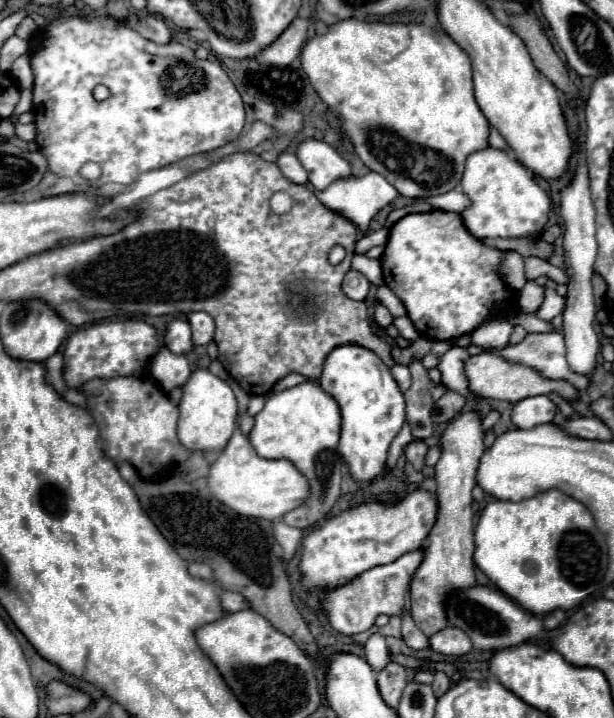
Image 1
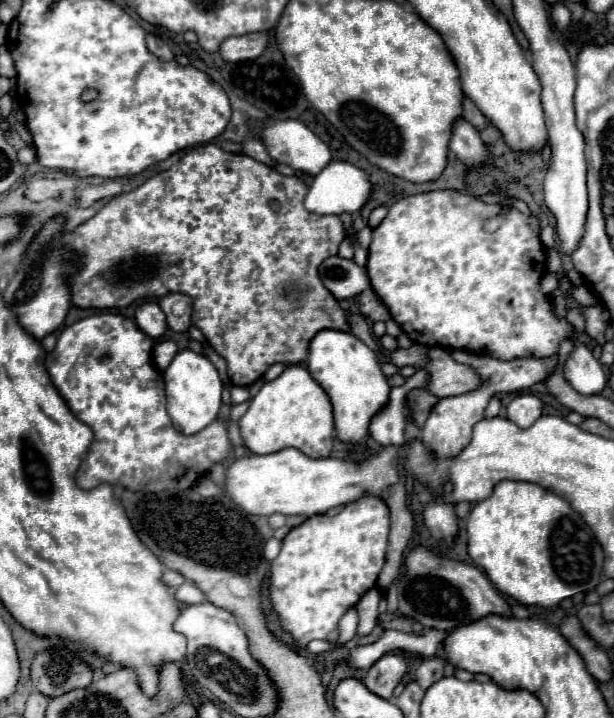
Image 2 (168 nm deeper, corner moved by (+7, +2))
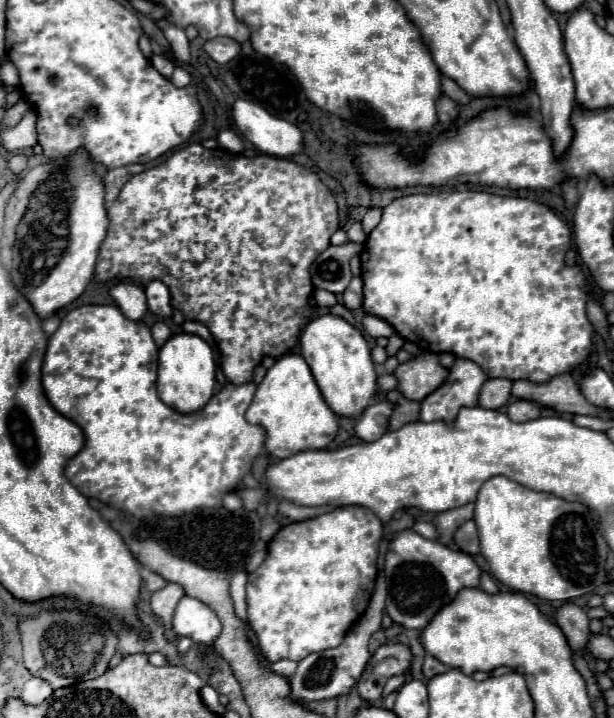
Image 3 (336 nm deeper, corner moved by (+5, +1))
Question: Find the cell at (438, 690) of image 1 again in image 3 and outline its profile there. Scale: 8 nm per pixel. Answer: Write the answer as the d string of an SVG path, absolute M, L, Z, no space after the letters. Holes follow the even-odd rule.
M426 654L426 658L424 658L424 666L422 666L422 672L424 672L426 678L434 678L436 674L442 674L442 672L446 672L446 670L448 670L446 664L442 664L442 662L436 660L434 656Z

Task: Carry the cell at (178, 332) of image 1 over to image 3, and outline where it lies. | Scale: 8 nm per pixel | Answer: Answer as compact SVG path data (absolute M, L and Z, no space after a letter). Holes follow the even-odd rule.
M114 282L108 288L112 300L118 304L120 312L130 320L142 320L142 316L148 312L146 308L146 296L142 286L132 282Z

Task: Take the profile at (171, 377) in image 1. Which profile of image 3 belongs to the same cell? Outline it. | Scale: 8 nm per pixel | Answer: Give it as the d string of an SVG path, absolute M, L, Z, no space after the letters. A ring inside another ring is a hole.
M156 322L156 324L152 326L152 336L154 336L156 346L162 346L162 344L172 336L172 332L170 332L170 328L168 328L164 322Z

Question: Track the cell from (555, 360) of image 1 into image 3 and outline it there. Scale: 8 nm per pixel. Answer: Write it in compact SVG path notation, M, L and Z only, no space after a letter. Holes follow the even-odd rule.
M456 358L454 366L448 370L448 378L422 400L420 418L422 420L454 420L458 408L470 404L474 406L482 384L488 380L484 370L472 360Z

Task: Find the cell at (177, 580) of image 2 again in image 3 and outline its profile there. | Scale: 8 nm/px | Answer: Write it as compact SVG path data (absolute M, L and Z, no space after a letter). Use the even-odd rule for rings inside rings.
M146 572L146 574L144 574L144 588L146 588L148 592L160 590L160 588L164 588L164 586L166 586L166 580L164 580L162 576L158 576L158 574L154 574L154 572Z

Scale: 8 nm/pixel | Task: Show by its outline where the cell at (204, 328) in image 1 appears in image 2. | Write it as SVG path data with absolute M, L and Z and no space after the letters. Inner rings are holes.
M170 293L158 301L162 311L166 313L168 327L176 333L186 333L192 325L192 299L188 295Z

